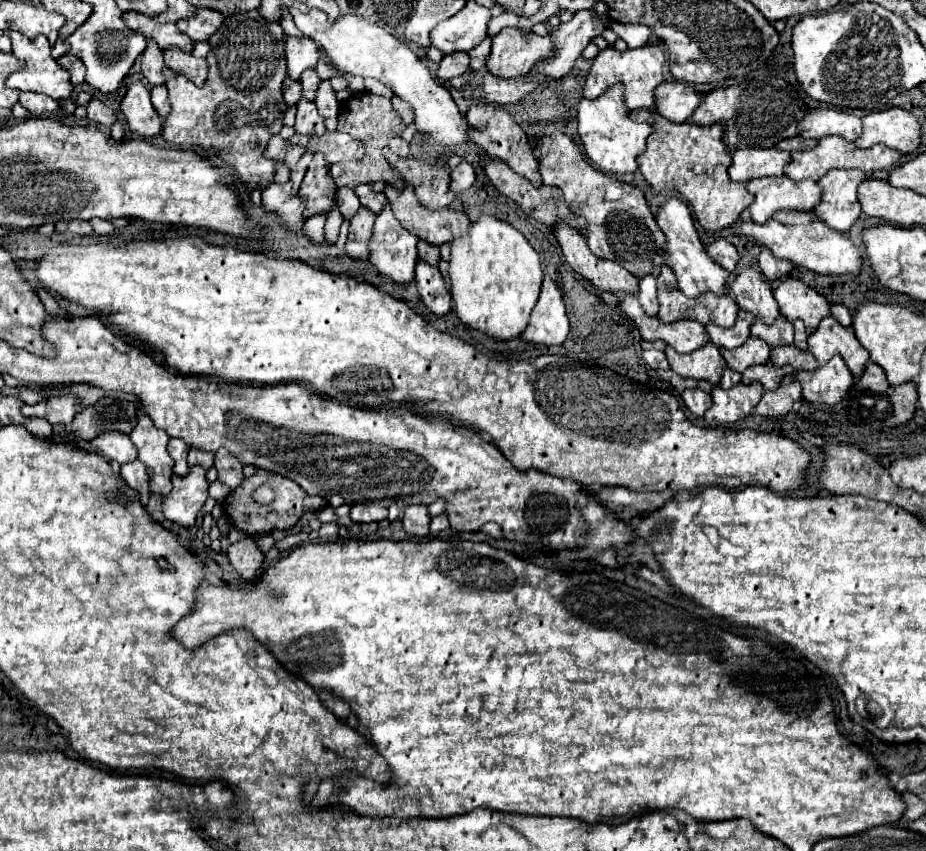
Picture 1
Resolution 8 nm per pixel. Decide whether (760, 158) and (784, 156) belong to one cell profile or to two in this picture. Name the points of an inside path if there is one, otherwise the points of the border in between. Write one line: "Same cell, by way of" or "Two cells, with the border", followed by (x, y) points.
Same cell, by way of (772, 152)

